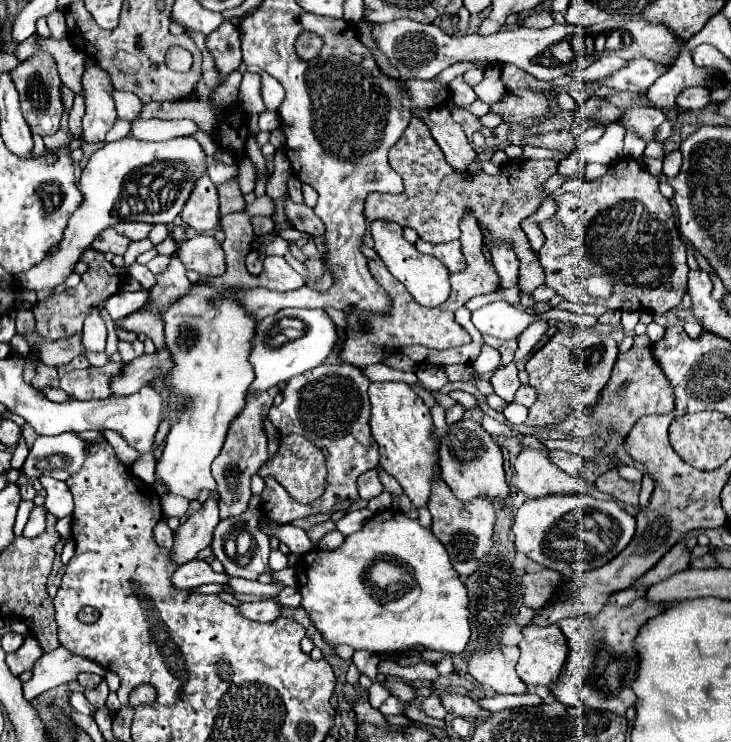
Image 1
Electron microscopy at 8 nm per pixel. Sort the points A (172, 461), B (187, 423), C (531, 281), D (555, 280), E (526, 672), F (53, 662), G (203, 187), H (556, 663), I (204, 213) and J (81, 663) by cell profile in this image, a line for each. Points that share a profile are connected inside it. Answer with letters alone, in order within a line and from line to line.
A B
C
D
E H
F J
G I

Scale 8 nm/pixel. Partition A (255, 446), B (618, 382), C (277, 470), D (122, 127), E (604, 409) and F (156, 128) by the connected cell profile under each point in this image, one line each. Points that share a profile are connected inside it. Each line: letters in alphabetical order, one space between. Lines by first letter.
A
B E
C
D
F

